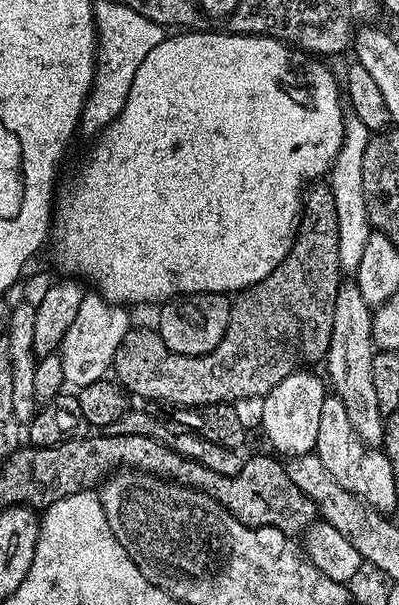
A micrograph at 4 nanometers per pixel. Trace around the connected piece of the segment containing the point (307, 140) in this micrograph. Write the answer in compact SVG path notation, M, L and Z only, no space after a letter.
M174 32L163 37L144 64L136 68L132 88L124 104L124 112L97 135L94 147L78 166L78 175L71 182L63 181L56 194L52 211L52 246L54 258L67 275L94 281L93 289L109 302L155 302L161 304L180 294L224 294L246 290L252 284L264 280L288 256L298 234L298 219L302 216L304 191L317 183L321 176L329 175L330 166L340 152L344 140L347 115L342 114L344 94L340 82L325 66L321 57L307 54L278 42L275 38L259 38L257 34L202 34L203 32Z

